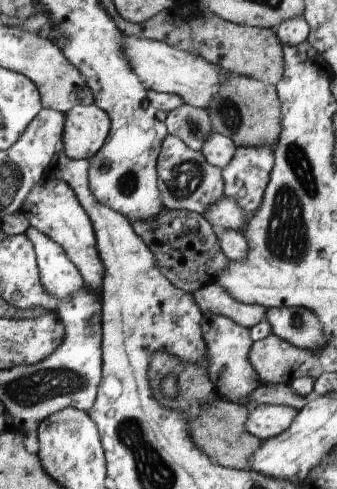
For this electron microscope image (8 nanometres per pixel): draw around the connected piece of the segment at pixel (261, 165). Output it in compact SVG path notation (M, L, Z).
M262 145L262 147L237 147L234 159L222 170L223 183L226 187L223 197L236 199L240 209L244 209L244 213L246 213L246 223L238 229L241 234L248 229L248 223L252 221L252 217L254 217L260 203L262 203L275 163L273 151L274 148L268 147L268 145Z

